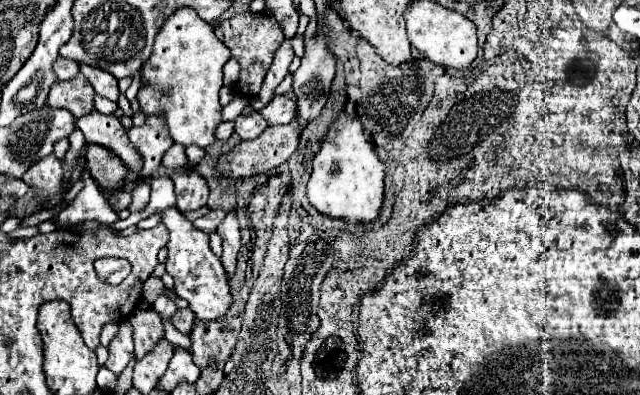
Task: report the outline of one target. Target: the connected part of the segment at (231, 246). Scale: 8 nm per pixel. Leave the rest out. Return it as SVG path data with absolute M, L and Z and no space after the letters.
M229 210L225 220L219 224L217 234L223 238L223 256L221 262L227 270L229 276L235 272L235 262L237 262L237 252L241 246L241 232L239 232L239 222L237 222L237 212Z

